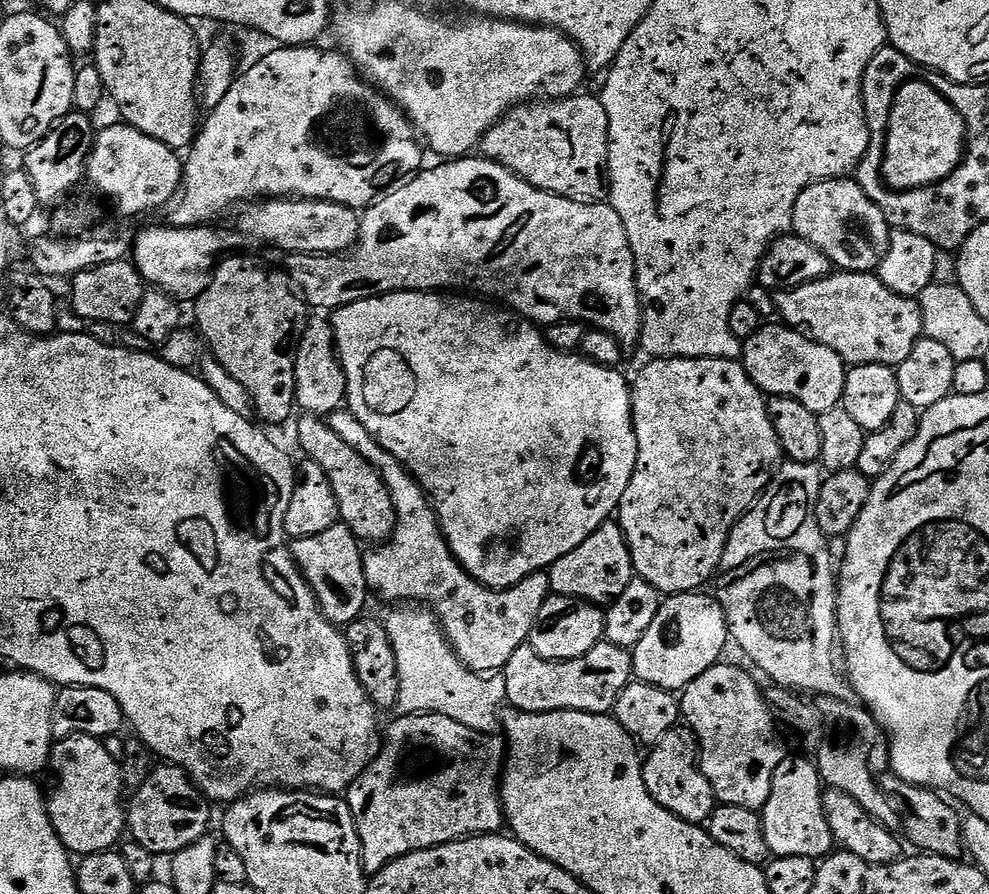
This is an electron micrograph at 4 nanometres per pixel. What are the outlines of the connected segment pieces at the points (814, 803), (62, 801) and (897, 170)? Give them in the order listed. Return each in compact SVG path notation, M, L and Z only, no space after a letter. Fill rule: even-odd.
M785 755L778 770L774 770L770 798L762 810L766 846L773 857L801 856L819 861L834 848L830 826L826 826L826 814L822 810L826 788L815 763L807 755L796 755L800 756Z
M78 734L55 741L51 772L52 793L49 791L46 796L48 817L69 853L83 858L115 849L121 843L120 835L126 832L126 804L123 799L120 801L126 789L120 775L120 761L110 758L103 739Z
M927 79L907 80L896 92L892 103L880 174L888 186L896 189L897 192L939 184L960 165L966 151L967 139L962 114L958 114L958 110L954 110L954 106L950 106L950 102L945 96L938 94L938 90L934 90L934 86L930 86Z

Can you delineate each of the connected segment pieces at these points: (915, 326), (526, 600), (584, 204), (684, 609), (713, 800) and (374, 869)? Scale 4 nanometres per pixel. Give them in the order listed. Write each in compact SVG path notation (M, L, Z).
M833 271L820 280L806 282L797 288L787 288L775 293L776 311L779 319L795 332L807 333L822 346L830 346L834 354L844 360L845 365L887 364L899 366L910 358L910 350L924 336L922 326L922 310L913 297L894 294L890 286L886 286L879 275L871 272Z
M352 411L332 412L326 419L342 442L350 442L366 462L378 469L394 502L395 530L383 544L364 552L364 573L369 593L376 595L377 592L384 600L396 600L392 602L415 602L427 606L440 621L444 637L471 672L499 673L506 662L510 662L510 654L529 643L538 610L542 610L550 595L548 572L536 572L509 588L487 588L485 584L479 584L456 561L428 493L402 466L402 462L398 462L394 454L387 452L374 439Z
M479 154L452 158L447 162L440 162L437 168L427 168L415 173L407 182L393 187L360 216L360 237L348 251L339 254L297 252L287 257L287 274L298 289L299 295L304 297L305 304L313 309L335 310L350 302L362 302L366 298L385 296L391 292L467 290L469 293L479 294L484 298L495 298L497 301L503 302L511 311L520 313L537 326L547 326L559 320L578 320L585 326L601 328L606 334L613 336L625 349L631 350L632 347L635 349L639 345L642 309L640 291L636 285L634 250L630 250L630 238L626 238L626 226L622 226L622 218L612 209L611 203L571 200L543 192L530 186L522 178L518 178L513 172L503 168L498 162L485 160Z
M700 590L677 592L661 603L650 630L646 630L646 634L642 634L642 642L631 649L635 679L676 694L694 682L694 678L721 663L723 656L720 655L730 644L728 619L715 595L704 594Z
M677 726L672 728L647 753L643 761L644 781L650 794L663 808L670 810L678 818L691 824L703 825L712 817L718 801L706 774L700 769L700 746L691 728Z
M409 712L397 715L397 720L388 728L388 733L383 733L382 743L379 745L376 757L364 771L349 786L346 799L352 817L358 830L360 839L360 861L364 864L365 873L369 877L377 876L390 862L402 858L406 854L414 854L418 850L426 850L434 846L449 844L455 840L463 840L465 836L486 836L496 834L505 827L504 808L500 804L500 778L504 770L506 759L506 744L499 735L470 730L470 726L462 726L462 722L454 722L454 718L446 718L446 714L434 714L433 712Z

